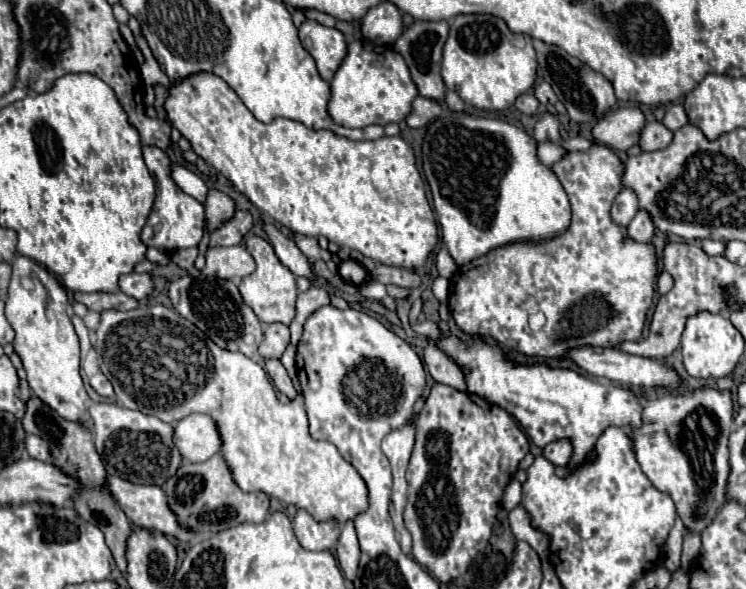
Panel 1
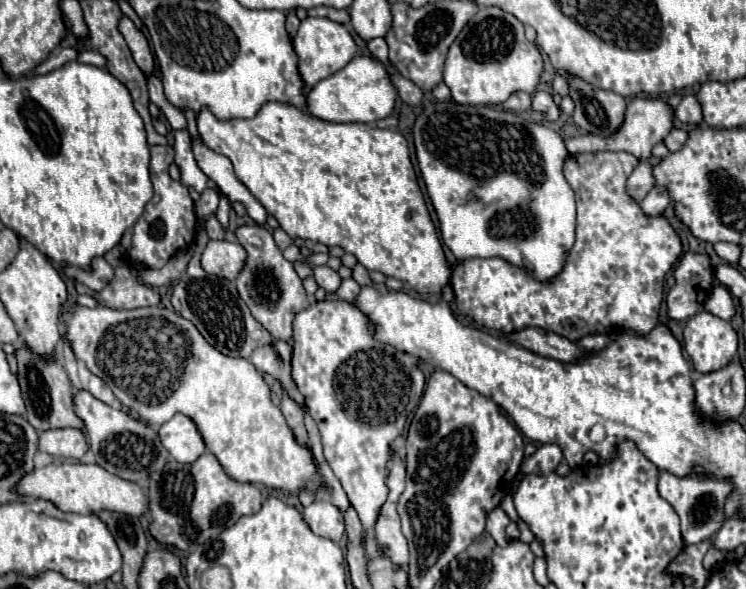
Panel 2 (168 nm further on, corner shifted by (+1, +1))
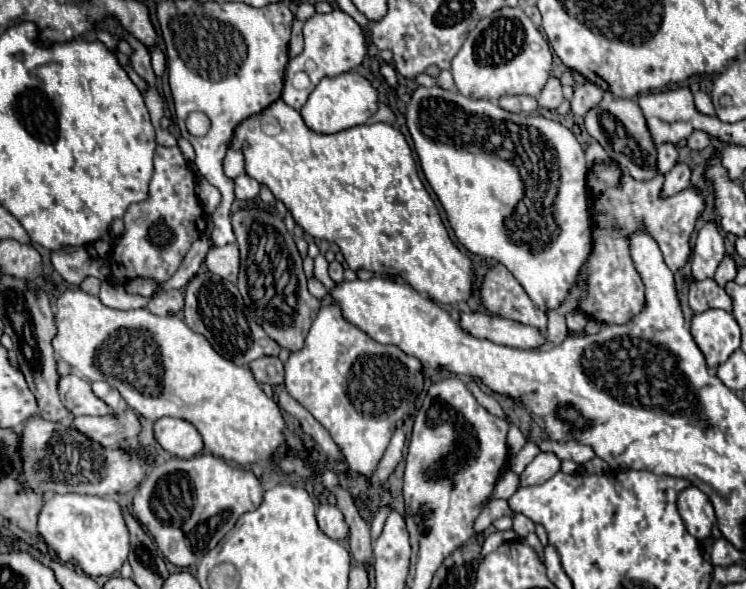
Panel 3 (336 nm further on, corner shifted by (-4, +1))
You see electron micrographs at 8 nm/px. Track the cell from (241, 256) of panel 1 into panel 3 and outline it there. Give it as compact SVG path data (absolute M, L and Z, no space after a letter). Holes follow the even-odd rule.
M224 245L224 247L208 251L208 255L206 255L206 267L212 273L220 275L224 281L236 283L238 267L240 267L238 247L236 245Z

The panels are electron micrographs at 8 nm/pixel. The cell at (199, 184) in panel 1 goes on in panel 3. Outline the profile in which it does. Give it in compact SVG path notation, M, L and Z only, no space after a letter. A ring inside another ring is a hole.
M162 1L156 9L162 37L166 43L166 59L168 59L168 77L170 77L170 89L176 105L176 117L178 127L182 131L182 137L188 139L196 151L194 165L198 169L198 175L202 175L208 183L220 189L222 201L218 209L210 215L212 219L212 249L234 243L234 231L230 223L230 205L234 201L234 179L224 175L222 161L232 141L232 131L248 117L260 113L268 105L280 99L282 85L284 85L284 69L288 63L288 41L292 31L294 15L290 7L284 1L270 3L264 7L252 7L246 3L200 3L200 1ZM192 111L204 111L212 125L210 131L204 137L194 137L186 131L186 117Z

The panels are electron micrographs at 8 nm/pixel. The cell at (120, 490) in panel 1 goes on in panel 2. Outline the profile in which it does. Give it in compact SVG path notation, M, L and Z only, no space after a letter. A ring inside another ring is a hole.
M51 461L41 469L33 469L17 481L13 487L19 499L45 499L53 501L61 511L75 511L75 513L97 513L101 509L125 513L131 517L141 517L149 511L149 503L145 497L145 487L125 481L121 477L113 477L113 473L101 469L97 463L83 463L83 461Z

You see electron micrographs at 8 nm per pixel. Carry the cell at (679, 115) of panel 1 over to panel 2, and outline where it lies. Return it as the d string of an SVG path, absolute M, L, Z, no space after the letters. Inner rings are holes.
M687 95L681 99L679 107L675 107L675 117L685 125L699 125L701 119L701 105L693 95Z

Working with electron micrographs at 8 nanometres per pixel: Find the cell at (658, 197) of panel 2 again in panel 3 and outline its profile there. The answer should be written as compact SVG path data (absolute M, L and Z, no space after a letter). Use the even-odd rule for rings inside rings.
M676 163L670 173L666 173L666 181L662 187L662 197L672 197L676 193L680 193L682 189L686 189L690 185L690 175L692 169L686 163Z

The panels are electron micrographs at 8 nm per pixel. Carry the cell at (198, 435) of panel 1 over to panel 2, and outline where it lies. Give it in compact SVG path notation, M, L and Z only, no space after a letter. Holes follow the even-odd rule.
M181 413L161 425L159 437L171 457L179 463L193 463L205 453L205 441L197 431L197 425Z

